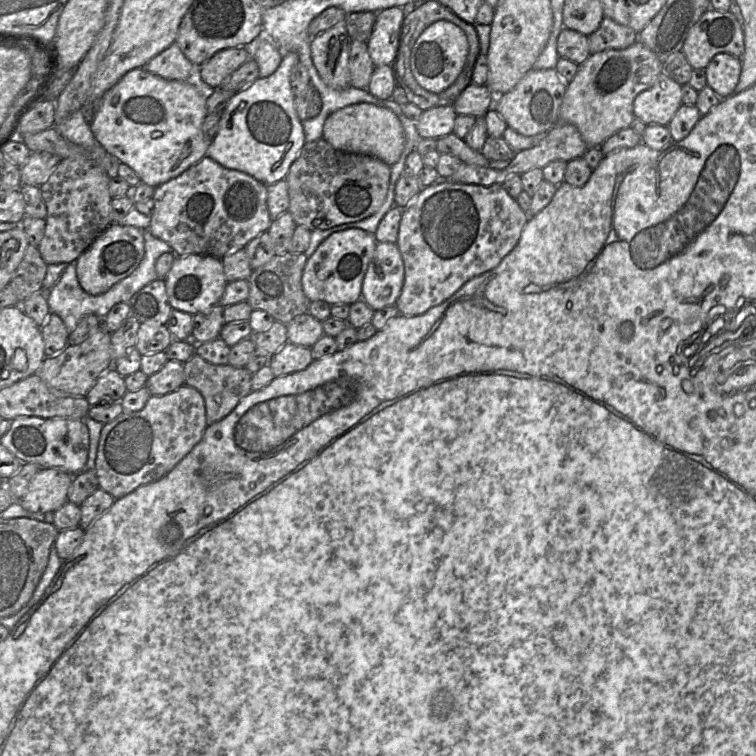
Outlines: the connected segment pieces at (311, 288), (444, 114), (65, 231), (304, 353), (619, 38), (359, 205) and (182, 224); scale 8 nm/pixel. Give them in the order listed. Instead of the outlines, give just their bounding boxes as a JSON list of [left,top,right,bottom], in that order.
[[302,229,377,305],[416,104,456,139],[37,159,112,264],[269,342,314,377],[587,16,638,54],[285,138,391,231],[149,156,273,259]]

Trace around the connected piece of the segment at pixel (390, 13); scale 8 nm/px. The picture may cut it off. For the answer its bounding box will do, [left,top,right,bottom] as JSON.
[367,7,404,67]

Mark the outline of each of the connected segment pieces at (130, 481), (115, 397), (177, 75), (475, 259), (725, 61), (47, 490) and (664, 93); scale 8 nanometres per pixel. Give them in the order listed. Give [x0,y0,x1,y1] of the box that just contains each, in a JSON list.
[[94,385,207,499],[85,367,127,406],[143,43,196,81],[395,180,529,316],[705,53,741,99],[20,468,74,513],[633,72,682,126]]

